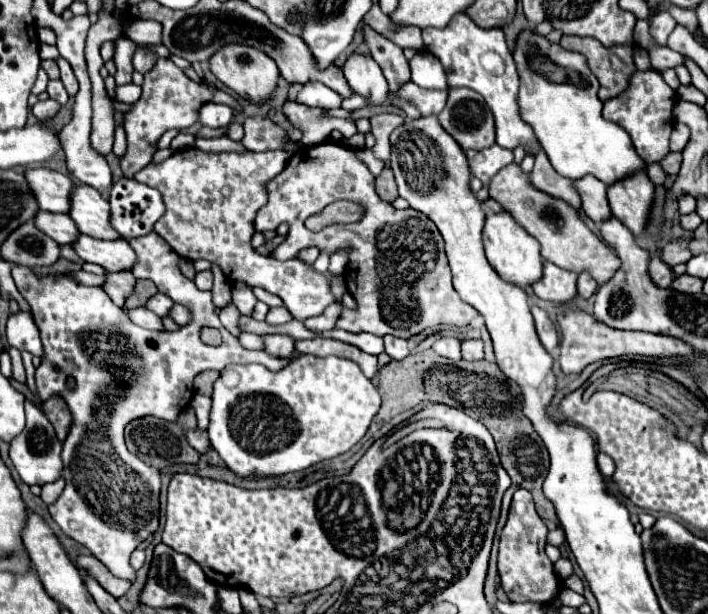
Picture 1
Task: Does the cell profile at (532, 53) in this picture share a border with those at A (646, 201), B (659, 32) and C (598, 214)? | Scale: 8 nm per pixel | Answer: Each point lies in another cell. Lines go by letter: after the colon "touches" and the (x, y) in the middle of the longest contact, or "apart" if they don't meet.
A: touches (626, 177)
B: apart
C: touches (594, 177)

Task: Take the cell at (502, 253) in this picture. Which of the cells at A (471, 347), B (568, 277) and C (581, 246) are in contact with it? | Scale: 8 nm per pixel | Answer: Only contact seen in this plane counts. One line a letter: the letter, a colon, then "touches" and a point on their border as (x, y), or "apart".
A: apart
B: touches (540, 276)
C: touches (527, 230)

